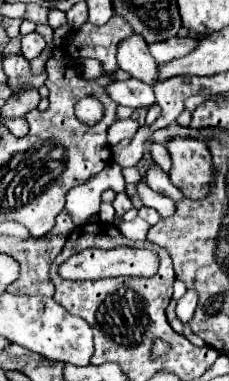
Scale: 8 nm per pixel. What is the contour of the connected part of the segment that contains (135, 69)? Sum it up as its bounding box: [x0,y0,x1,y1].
[116,33,156,85]

